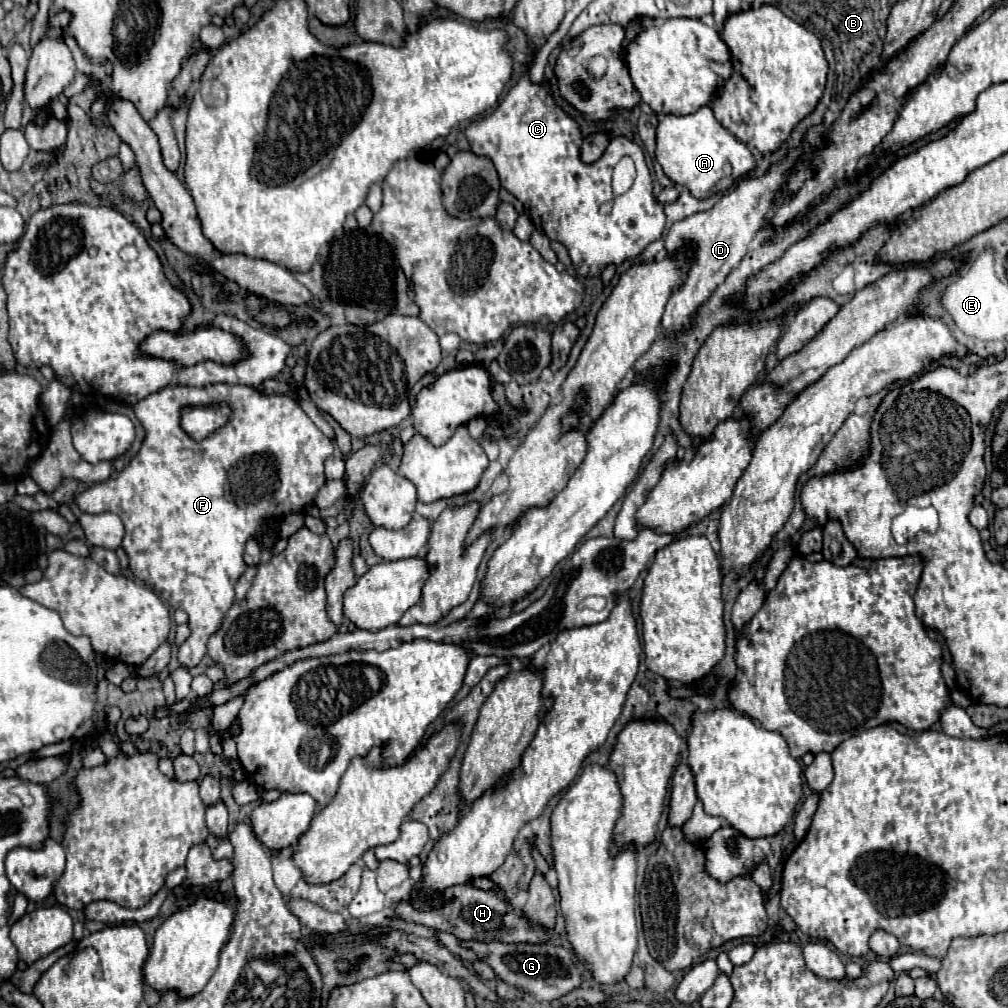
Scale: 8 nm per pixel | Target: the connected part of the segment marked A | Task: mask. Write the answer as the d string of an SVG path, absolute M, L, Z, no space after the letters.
M703 106L687 116L661 116L657 128L655 156L665 176L671 178L675 184L685 186L695 198L709 198L719 180L737 180L757 168L751 150L743 142L735 140L735 136L715 120L711 106Z

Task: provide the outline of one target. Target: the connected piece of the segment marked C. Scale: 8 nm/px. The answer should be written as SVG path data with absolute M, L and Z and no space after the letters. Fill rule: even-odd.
M523 72L519 82L509 88L503 102L489 116L473 120L465 128L465 138L469 140L471 150L475 154L489 156L493 160L501 178L501 186L513 196L517 196L519 202L523 202L525 212L529 214L535 226L539 226L551 240L557 240L567 248L575 272L583 278L601 276L607 264L621 264L627 258L639 256L651 242L659 240L663 234L665 214L663 206L653 196L651 174L645 164L641 146L625 136L617 136L615 144L609 144L605 154L597 162L585 164L579 158L579 148L583 142L579 122L575 122L573 116L569 116L555 104L549 84L533 84L527 72ZM623 156L633 158L637 178L625 194L615 196L611 188L611 172Z

